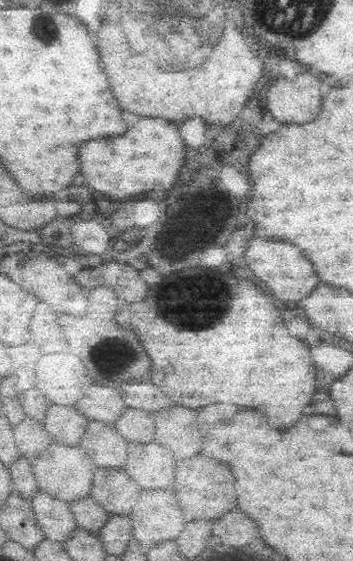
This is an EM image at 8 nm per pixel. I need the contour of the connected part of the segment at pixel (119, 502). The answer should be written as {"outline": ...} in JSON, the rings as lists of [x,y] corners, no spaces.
{"outline":[[[98,468],[88,494],[109,514],[128,514],[136,500],[136,484],[126,486],[126,482],[132,482],[132,478],[122,468]]]}

